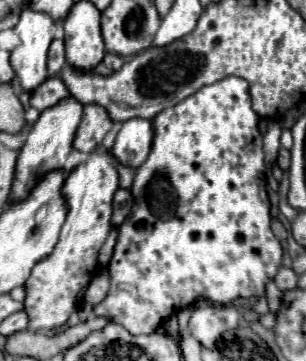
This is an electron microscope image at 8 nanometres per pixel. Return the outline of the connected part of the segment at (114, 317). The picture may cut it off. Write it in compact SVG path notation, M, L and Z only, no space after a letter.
M226 77L218 81L216 85L206 85L204 89L196 91L192 97L184 99L180 105L174 105L172 109L164 109L152 119L152 127L154 127L152 149L144 165L136 169L136 177L130 189L134 197L134 205L126 221L118 227L118 241L114 247L114 255L108 263L110 291L104 297L104 301L100 301L94 307L94 315L102 315L102 317L108 317L110 321L124 325L132 335L142 335L142 333L152 333L172 313L176 313L182 307L192 305L198 299L208 299L214 305L228 305L238 297L262 297L266 293L266 283L274 279L274 275L280 269L282 247L270 229L270 201L266 193L266 169L268 167L266 167L266 155L262 147L262 133L258 125L260 125L260 115L252 109L248 81L240 77Z

